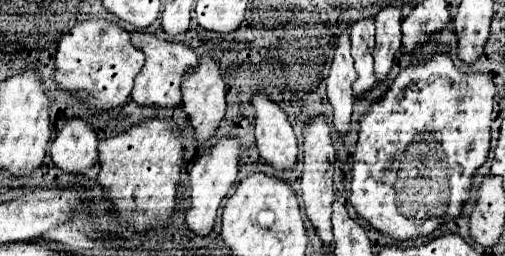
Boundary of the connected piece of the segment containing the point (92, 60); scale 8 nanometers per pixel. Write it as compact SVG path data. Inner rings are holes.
M85 19L77 23L67 35L61 35L55 59L55 81L61 89L77 91L91 111L107 111L129 101L135 75L141 71L145 55L131 43L131 37L119 25L107 19Z

